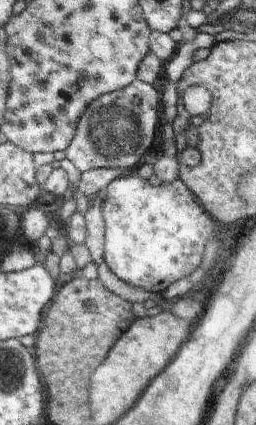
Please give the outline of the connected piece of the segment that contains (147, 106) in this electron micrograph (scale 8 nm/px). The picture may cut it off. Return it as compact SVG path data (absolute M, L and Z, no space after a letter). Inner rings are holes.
M136 79L128 88L123 88L122 90L119 90L118 92L113 92L107 95L102 95L100 98L97 98L88 108L86 109L86 112L84 113L84 116L80 118L80 122L78 125L78 130L76 131L76 136L74 137L74 140L72 141L72 144L65 150L66 157L75 165L75 167L83 172L88 172L89 170L94 169L110 169L110 168L116 168L116 170L132 170L132 166L140 166L140 162L144 162L144 158L148 158L148 150L152 150L152 146L156 146L156 134L160 134L163 131L163 126L161 125L162 129L160 129L160 117L163 117L162 119L165 120L164 117L164 94L160 94L160 91L156 88L156 86L152 86L151 84L148 84L147 82L144 82L143 80Z

